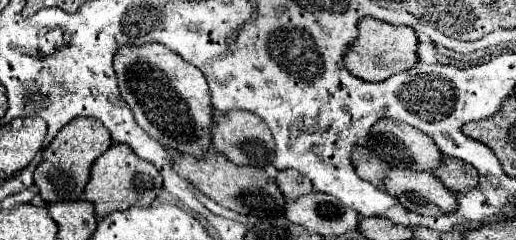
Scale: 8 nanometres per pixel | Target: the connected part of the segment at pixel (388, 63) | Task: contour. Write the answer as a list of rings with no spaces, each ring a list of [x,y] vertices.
[[[363,17],[359,21],[359,37],[343,55],[345,67],[365,81],[383,81],[395,73],[401,73],[417,63],[417,37],[411,27],[391,25],[385,21],[377,21],[373,17]]]

